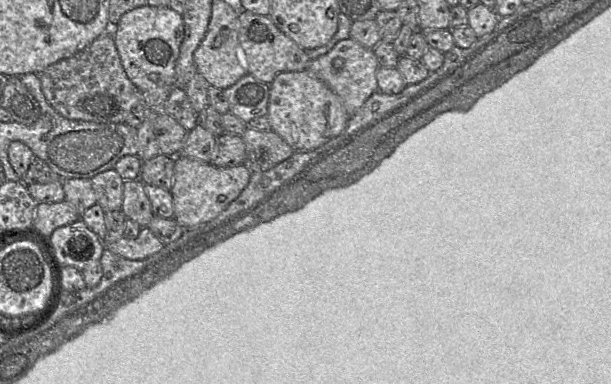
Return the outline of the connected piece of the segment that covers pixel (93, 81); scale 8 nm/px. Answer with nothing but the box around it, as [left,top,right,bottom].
[38,32,143,123]

